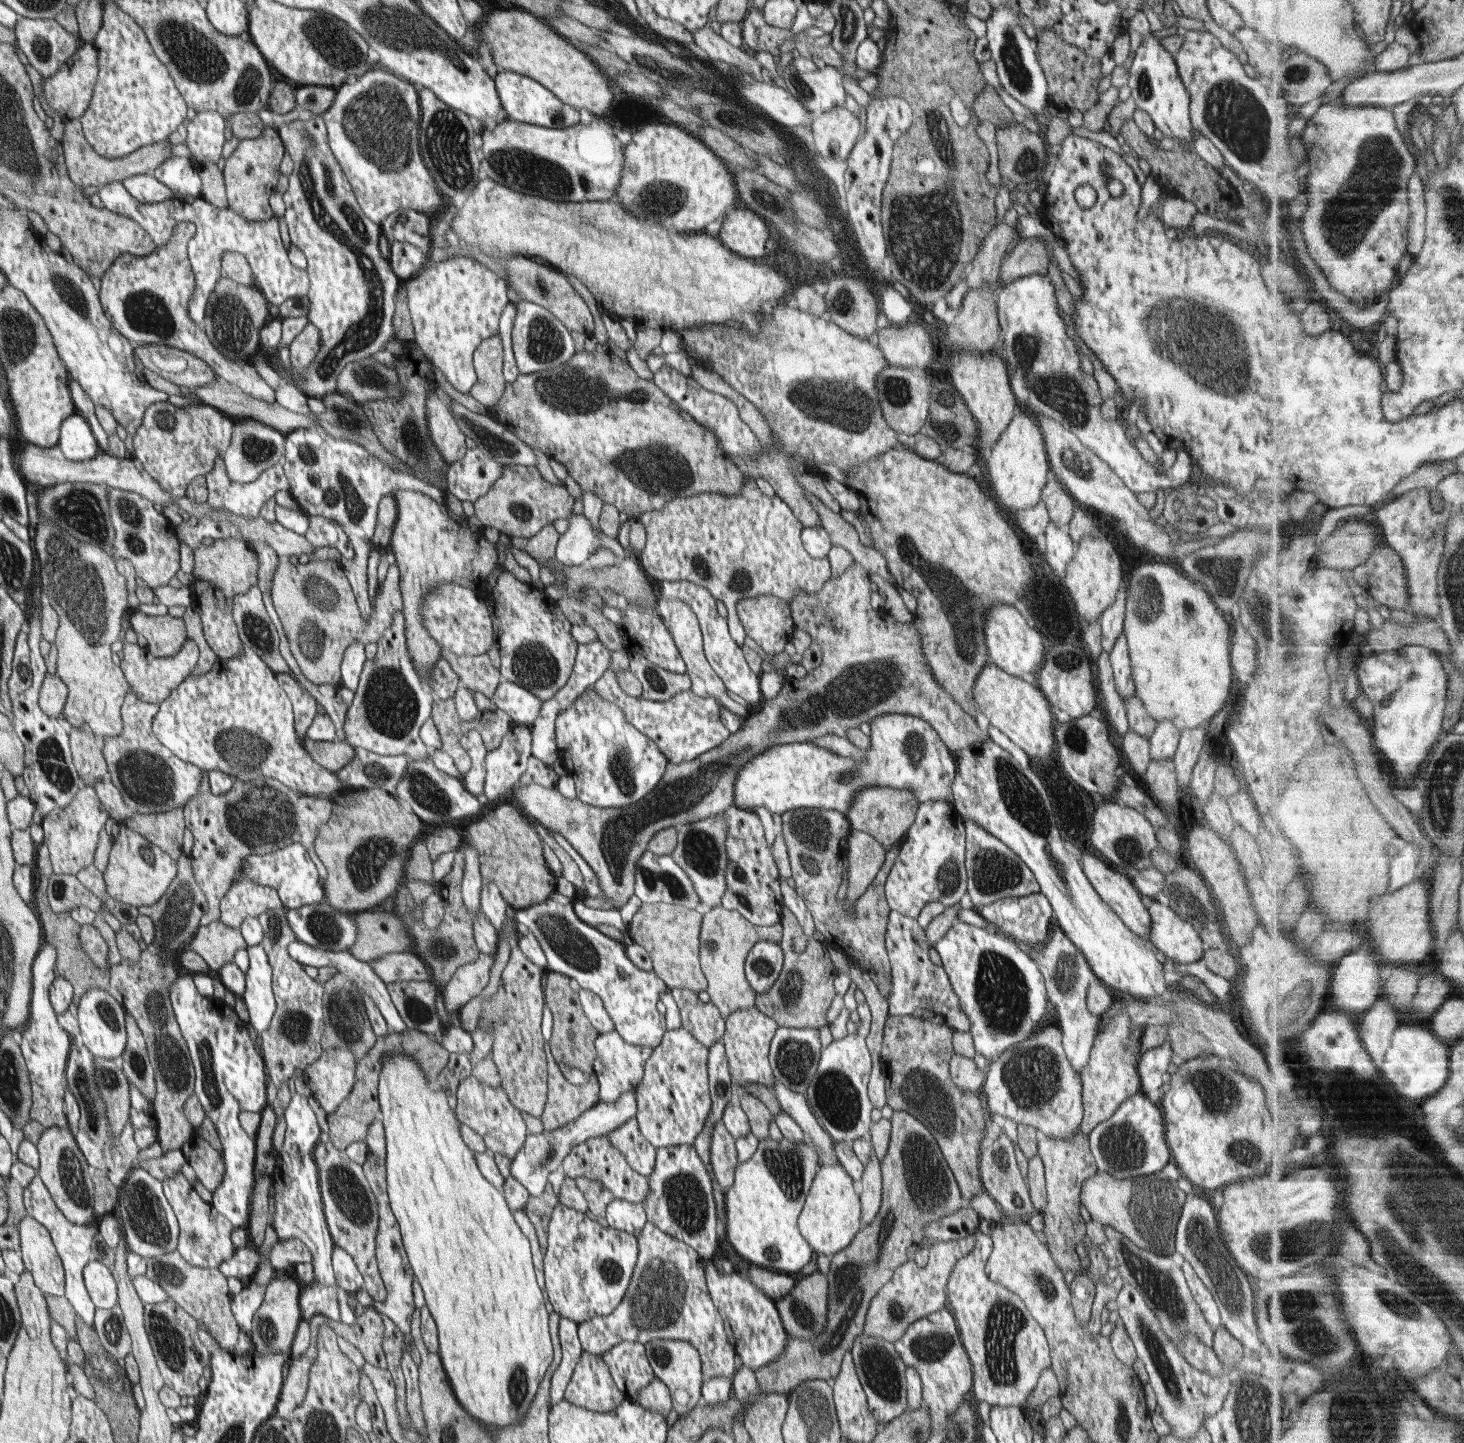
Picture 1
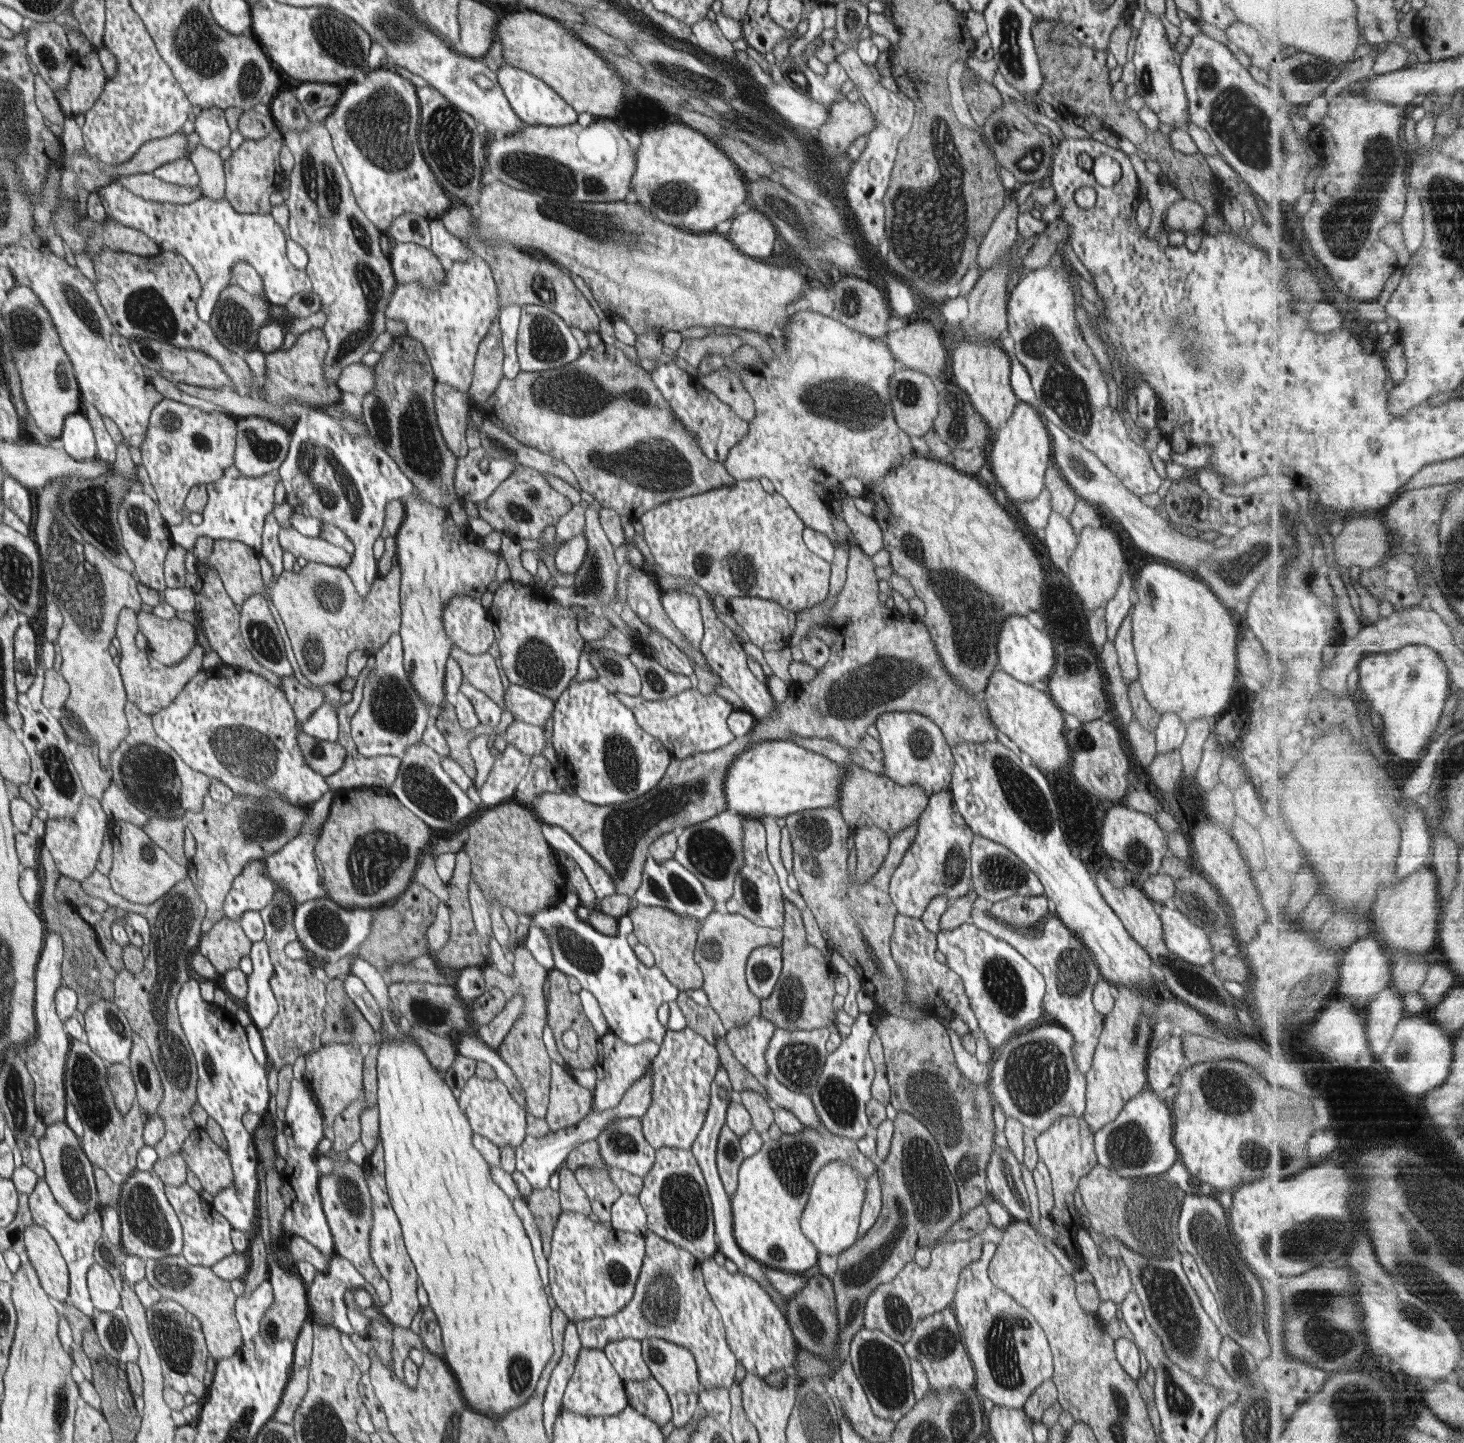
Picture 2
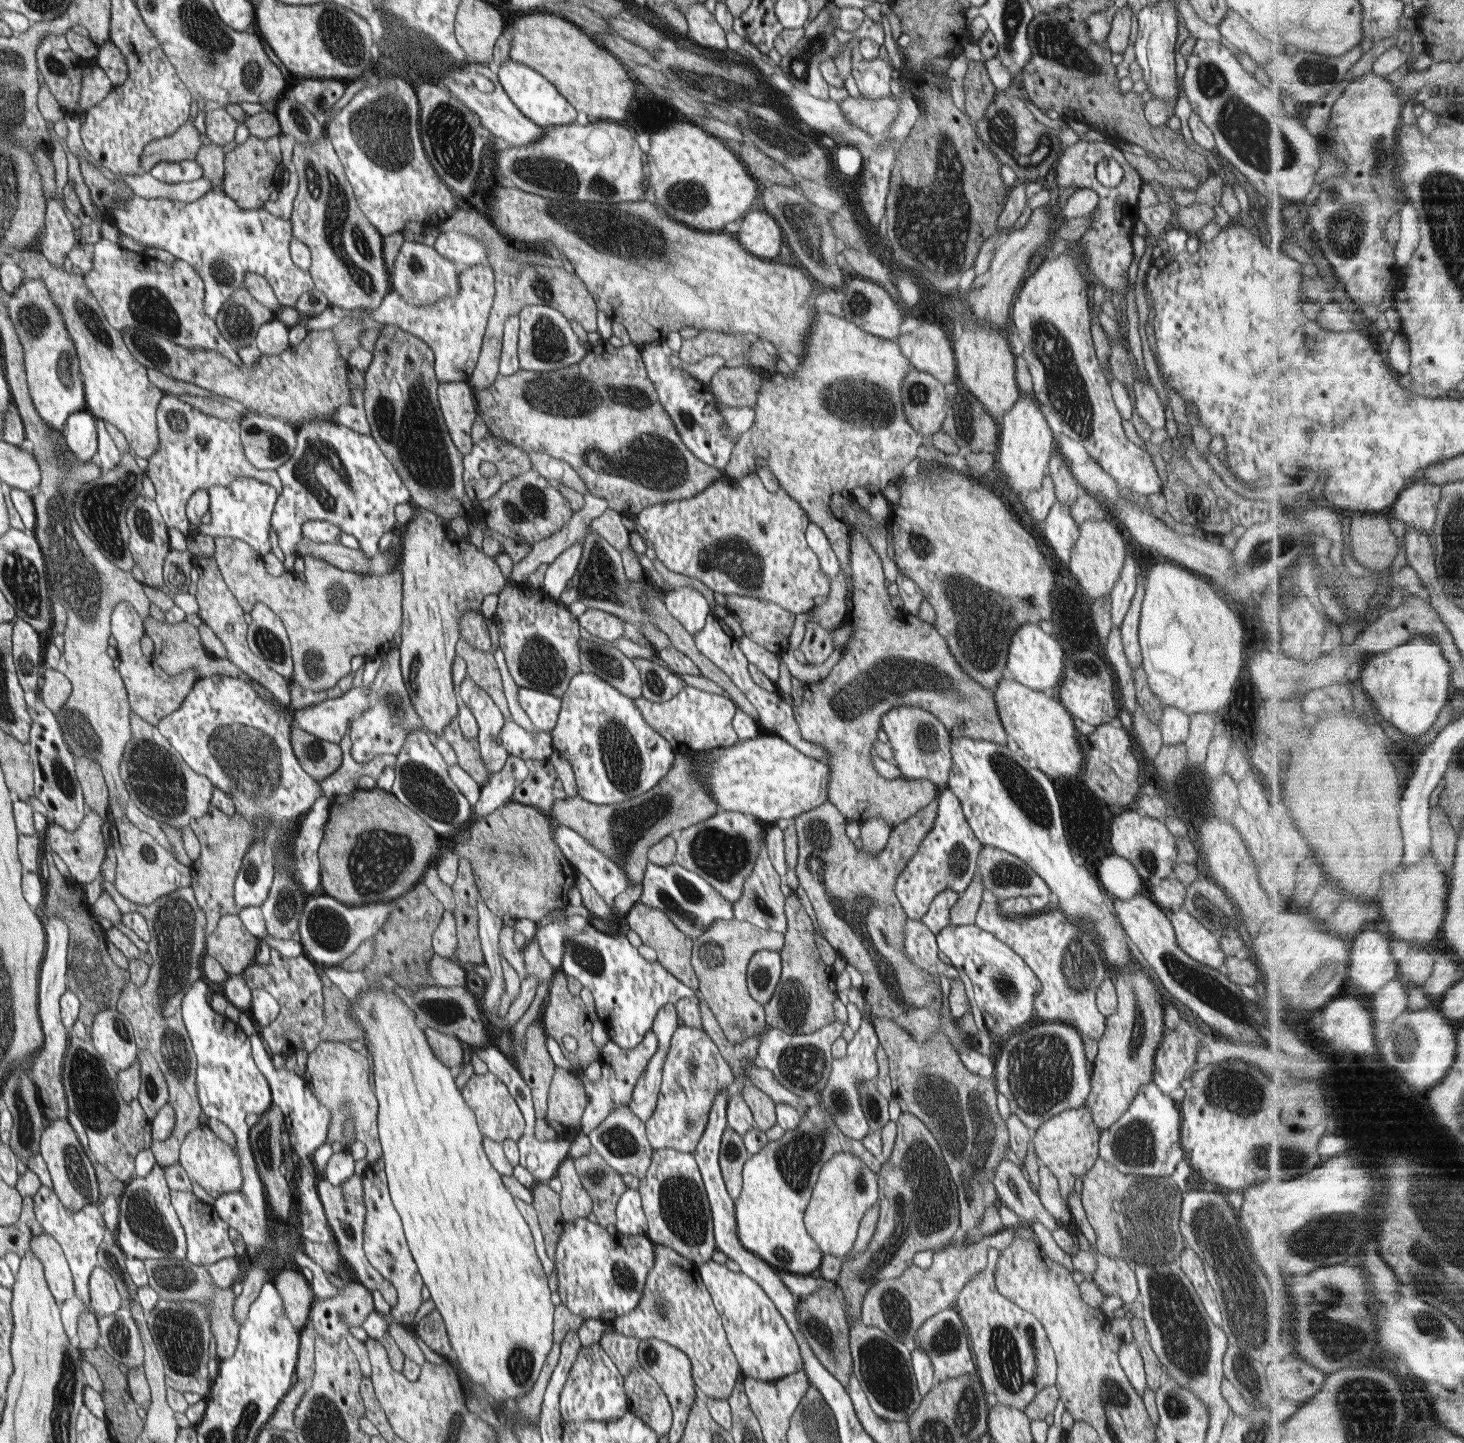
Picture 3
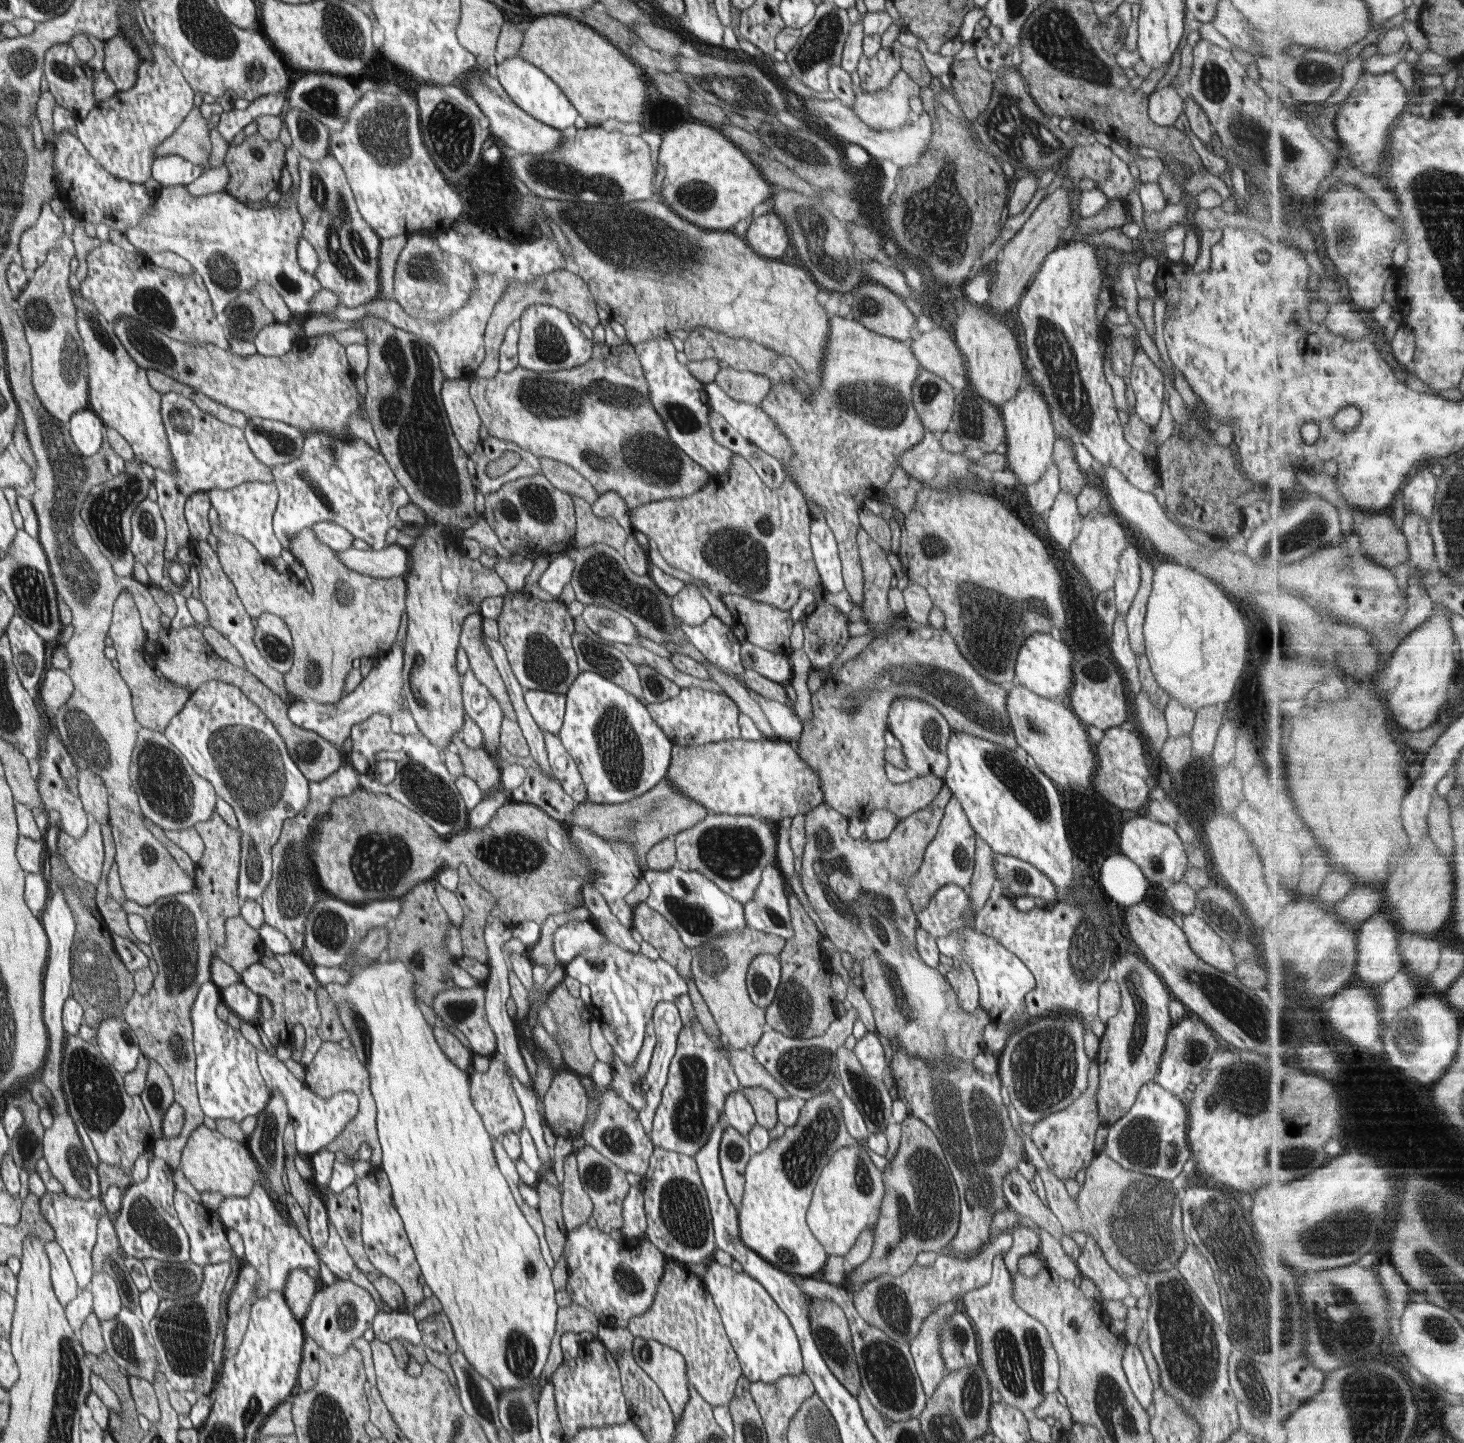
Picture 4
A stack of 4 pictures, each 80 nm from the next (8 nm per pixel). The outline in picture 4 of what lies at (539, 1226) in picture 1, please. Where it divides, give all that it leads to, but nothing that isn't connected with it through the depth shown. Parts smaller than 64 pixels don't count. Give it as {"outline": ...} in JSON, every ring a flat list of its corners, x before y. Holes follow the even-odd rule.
{"outline":[[540,1179,536,1183,535,1190,539,1196,539,1203,536,1207,545,1226,545,1237,548,1240,548,1244,550,1244,552,1258,554,1258,555,1262,558,1262,568,1233,567,1228,564,1228,561,1194,544,1179]]}

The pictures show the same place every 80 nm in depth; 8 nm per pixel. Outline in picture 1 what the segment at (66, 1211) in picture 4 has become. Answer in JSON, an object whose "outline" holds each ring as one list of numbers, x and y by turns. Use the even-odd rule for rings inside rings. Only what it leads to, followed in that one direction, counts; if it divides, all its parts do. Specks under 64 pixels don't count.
{"outline":[[38,1175,34,1177,30,1185,23,1189,23,1201,27,1210,27,1214,35,1218,38,1222,43,1223,50,1231,52,1242,55,1244,59,1258,63,1262,66,1274,66,1293,65,1297,72,1305,72,1308,77,1312,77,1315,84,1320,87,1325,93,1326,95,1319,95,1304,90,1298,89,1292,85,1287,83,1270,90,1263,90,1254,92,1238,99,1232,97,1227,98,1219,89,1225,77,1225,70,1222,59,1209,55,1199,48,1192,42,1180]]}

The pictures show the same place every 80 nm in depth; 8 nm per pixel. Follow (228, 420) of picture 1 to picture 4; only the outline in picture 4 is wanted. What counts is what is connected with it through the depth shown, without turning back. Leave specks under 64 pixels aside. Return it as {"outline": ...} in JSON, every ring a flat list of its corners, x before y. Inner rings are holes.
{"outline":[[171,391,164,394,162,413,177,470,154,467,156,480,152,483,157,490,157,502,166,519,165,558,172,560,177,556,179,548,190,543,191,533,185,517,185,506,191,494,213,489,228,490,248,481,272,483,274,473,271,467,267,467,255,457,243,429,200,410,187,393]]}

